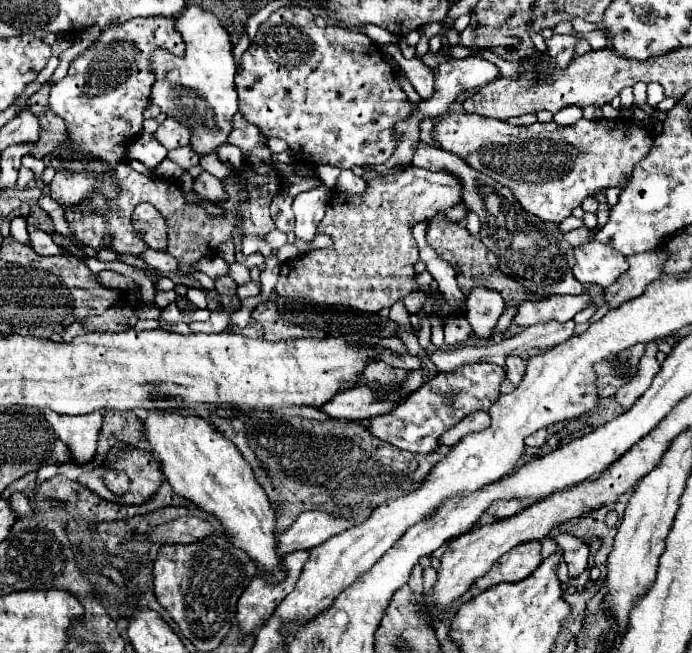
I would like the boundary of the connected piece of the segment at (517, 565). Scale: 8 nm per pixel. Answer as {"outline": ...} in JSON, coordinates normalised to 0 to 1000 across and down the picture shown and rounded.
{"outline":[[[780,830],[751,833],[740,839],[734,848],[728,848],[699,885],[691,885],[685,891],[685,897],[691,897],[691,904],[699,907],[725,891],[751,891],[763,885],[780,867],[780,861],[783,861]]]}

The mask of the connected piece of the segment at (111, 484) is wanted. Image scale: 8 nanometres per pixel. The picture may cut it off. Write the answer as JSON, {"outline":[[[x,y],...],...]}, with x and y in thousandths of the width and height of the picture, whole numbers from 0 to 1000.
{"outline":[[[156,720],[156,726],[153,726],[153,747],[173,760],[173,757],[179,757],[188,747],[188,732],[179,723]]]}

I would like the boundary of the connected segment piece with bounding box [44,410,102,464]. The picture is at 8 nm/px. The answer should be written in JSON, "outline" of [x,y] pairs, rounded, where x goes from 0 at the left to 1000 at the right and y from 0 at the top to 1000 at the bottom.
{"outline":[[[66,628],[64,637],[81,658],[84,671],[101,683],[110,708],[133,708],[142,683],[142,662],[147,655],[145,631],[118,637],[90,637],[75,628]]]}

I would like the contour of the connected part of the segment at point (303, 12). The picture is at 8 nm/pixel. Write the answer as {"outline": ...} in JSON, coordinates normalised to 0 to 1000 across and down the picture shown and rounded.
{"outline":[[[413,9],[399,15],[382,37],[376,37],[373,52],[367,58],[367,67],[361,67],[361,74],[350,83],[350,92],[344,98],[341,107],[341,138],[344,138],[344,172],[361,187],[367,190],[373,199],[379,199],[382,208],[387,211],[405,211],[413,214],[419,221],[419,228],[425,236],[434,237],[436,231],[436,248],[461,253],[488,254],[488,257],[509,257],[509,254],[543,254],[543,251],[555,251],[564,239],[566,230],[572,227],[572,187],[578,187],[578,181],[590,181],[590,175],[595,175],[595,159],[587,150],[584,138],[578,135],[578,129],[572,126],[569,107],[564,113],[564,101],[552,86],[552,77],[546,67],[538,67],[538,61],[514,46],[506,43],[494,43],[494,40],[457,40],[454,34],[454,21],[445,12],[434,12],[434,9]]]}

